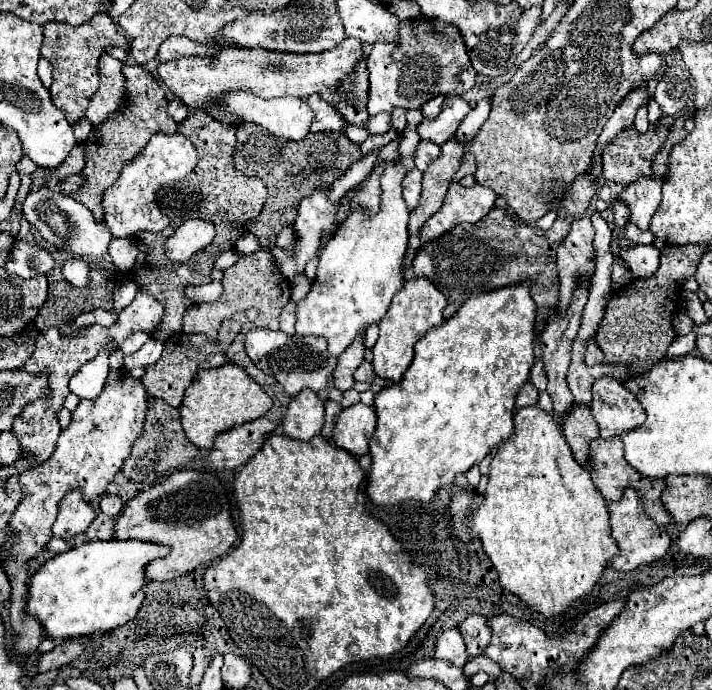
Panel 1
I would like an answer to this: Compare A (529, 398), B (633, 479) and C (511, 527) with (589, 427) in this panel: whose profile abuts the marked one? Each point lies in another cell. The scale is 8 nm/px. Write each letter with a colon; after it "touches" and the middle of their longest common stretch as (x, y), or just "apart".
A: apart
B: touches (589, 451)
C: touches (571, 450)

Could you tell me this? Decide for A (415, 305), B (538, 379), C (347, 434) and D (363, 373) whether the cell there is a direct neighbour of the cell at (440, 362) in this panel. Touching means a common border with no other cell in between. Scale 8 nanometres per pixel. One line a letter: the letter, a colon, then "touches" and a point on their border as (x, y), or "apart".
A: touches (413, 351)
B: touches (531, 368)
C: touches (374, 428)
D: touches (385, 386)

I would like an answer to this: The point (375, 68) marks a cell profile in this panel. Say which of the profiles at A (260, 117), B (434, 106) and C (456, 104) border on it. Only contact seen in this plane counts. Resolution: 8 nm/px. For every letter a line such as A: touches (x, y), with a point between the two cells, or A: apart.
A: apart
B: touches (431, 98)
C: touches (453, 93)

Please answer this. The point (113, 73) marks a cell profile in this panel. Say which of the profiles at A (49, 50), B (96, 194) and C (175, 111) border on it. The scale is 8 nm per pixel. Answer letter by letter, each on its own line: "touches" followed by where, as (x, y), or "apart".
A: touches (98, 83)
B: touches (124, 98)
C: apart

